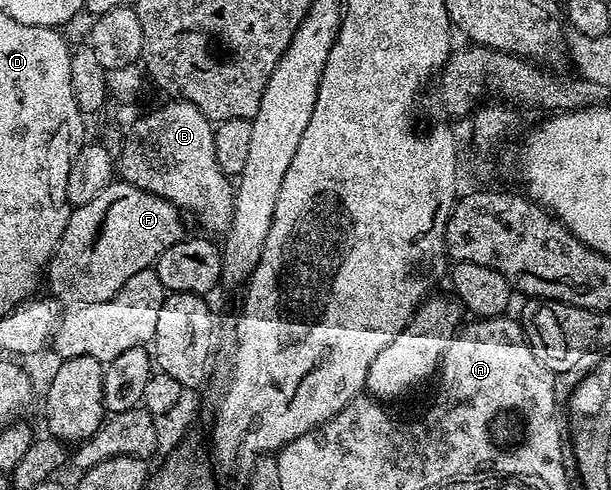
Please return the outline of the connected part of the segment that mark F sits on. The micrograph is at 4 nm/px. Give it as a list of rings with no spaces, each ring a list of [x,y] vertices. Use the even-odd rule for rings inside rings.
[[[110,182],[92,201],[79,203],[71,210],[70,220],[44,272],[45,282],[50,282],[49,294],[62,305],[108,301],[133,275],[151,270],[161,255],[183,240],[182,215],[179,207],[164,197],[142,191],[131,183]]]

